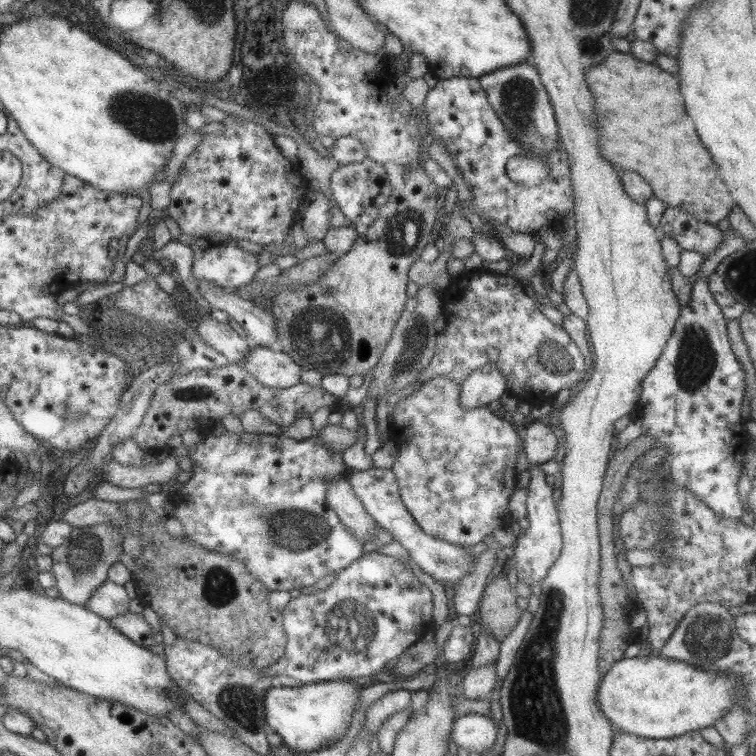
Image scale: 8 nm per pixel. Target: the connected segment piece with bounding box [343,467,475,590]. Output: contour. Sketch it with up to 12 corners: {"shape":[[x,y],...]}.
{"shape":[[390,469],[343,473],[410,561],[455,590],[475,556],[425,534]]}

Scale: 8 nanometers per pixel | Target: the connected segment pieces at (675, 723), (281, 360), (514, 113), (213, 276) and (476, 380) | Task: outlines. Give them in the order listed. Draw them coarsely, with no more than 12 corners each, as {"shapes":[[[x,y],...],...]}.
{"shapes":[[[657,653],[597,685],[607,722],[659,739],[713,726],[735,677]],[[259,346],[241,366],[267,388],[289,388],[303,372],[287,354]],[[535,67],[477,78],[513,140],[547,156],[559,136]],[[202,233],[192,276],[232,291],[252,283],[257,255]],[[487,360],[460,384],[459,405],[497,400],[505,377]]]}

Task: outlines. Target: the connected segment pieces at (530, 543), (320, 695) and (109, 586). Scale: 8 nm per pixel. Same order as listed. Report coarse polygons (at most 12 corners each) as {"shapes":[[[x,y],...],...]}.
{"shapes":[[[530,468],[528,527],[515,538],[517,580],[545,578],[562,546],[553,487]],[[368,681],[272,685],[270,731],[295,753],[341,738]],[[105,579],[87,599],[87,610],[111,620],[125,613],[123,585]]]}

